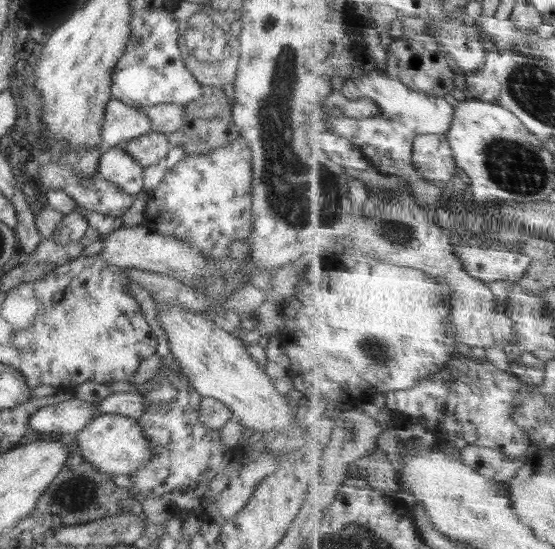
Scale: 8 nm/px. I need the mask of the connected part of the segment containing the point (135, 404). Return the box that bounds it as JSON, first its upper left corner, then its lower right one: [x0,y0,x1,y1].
[95,392,145,418]

